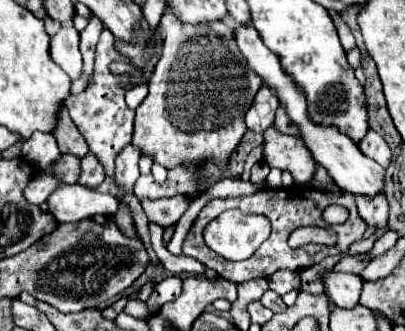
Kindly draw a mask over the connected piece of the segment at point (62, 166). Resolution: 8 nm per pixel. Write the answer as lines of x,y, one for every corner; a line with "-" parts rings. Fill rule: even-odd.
64,154
56,164
56,176
66,184
76,184
80,178
80,158
72,158
72,154

